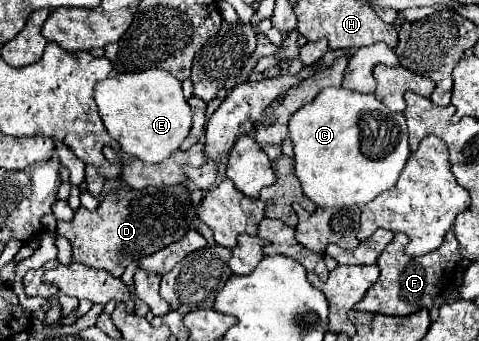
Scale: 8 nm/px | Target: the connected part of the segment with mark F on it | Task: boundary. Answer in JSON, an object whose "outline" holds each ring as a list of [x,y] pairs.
{"outline":[[[449,230],[445,234],[443,244],[425,256],[407,256],[403,252],[405,244],[407,244],[407,236],[395,234],[395,238],[389,242],[389,246],[381,252],[381,256],[377,258],[381,276],[373,284],[373,288],[369,288],[365,298],[359,304],[355,304],[357,310],[389,314],[389,316],[409,316],[413,312],[419,312],[421,308],[427,308],[427,310],[433,308],[435,298],[441,296],[443,288],[451,282],[457,262],[463,260],[463,256],[459,252],[459,242],[457,242],[453,230]]]}

